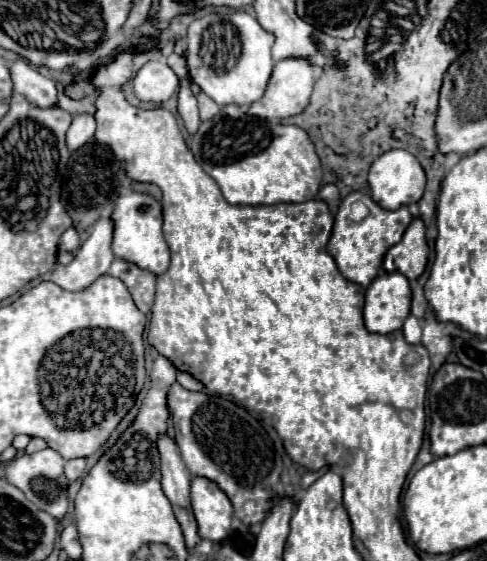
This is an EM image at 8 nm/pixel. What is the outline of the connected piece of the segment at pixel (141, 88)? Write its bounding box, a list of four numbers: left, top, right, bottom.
[133,61,179,103]

